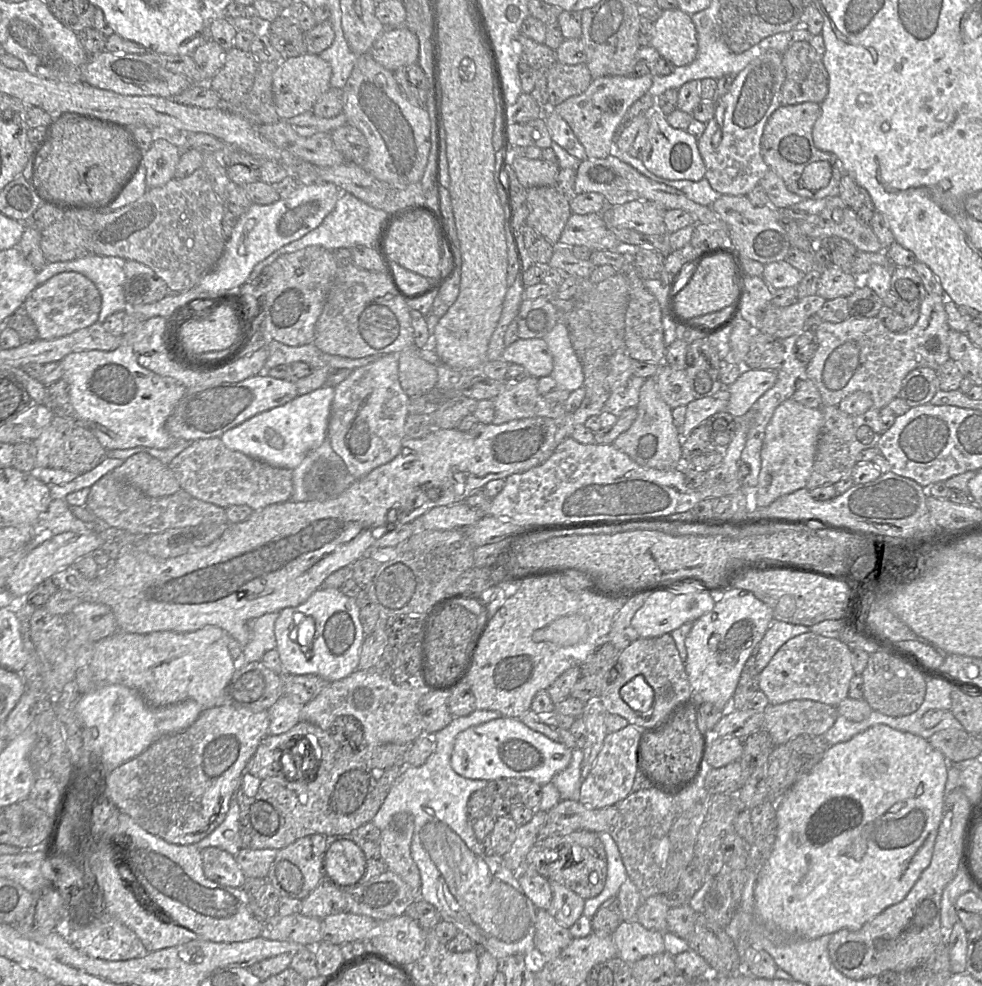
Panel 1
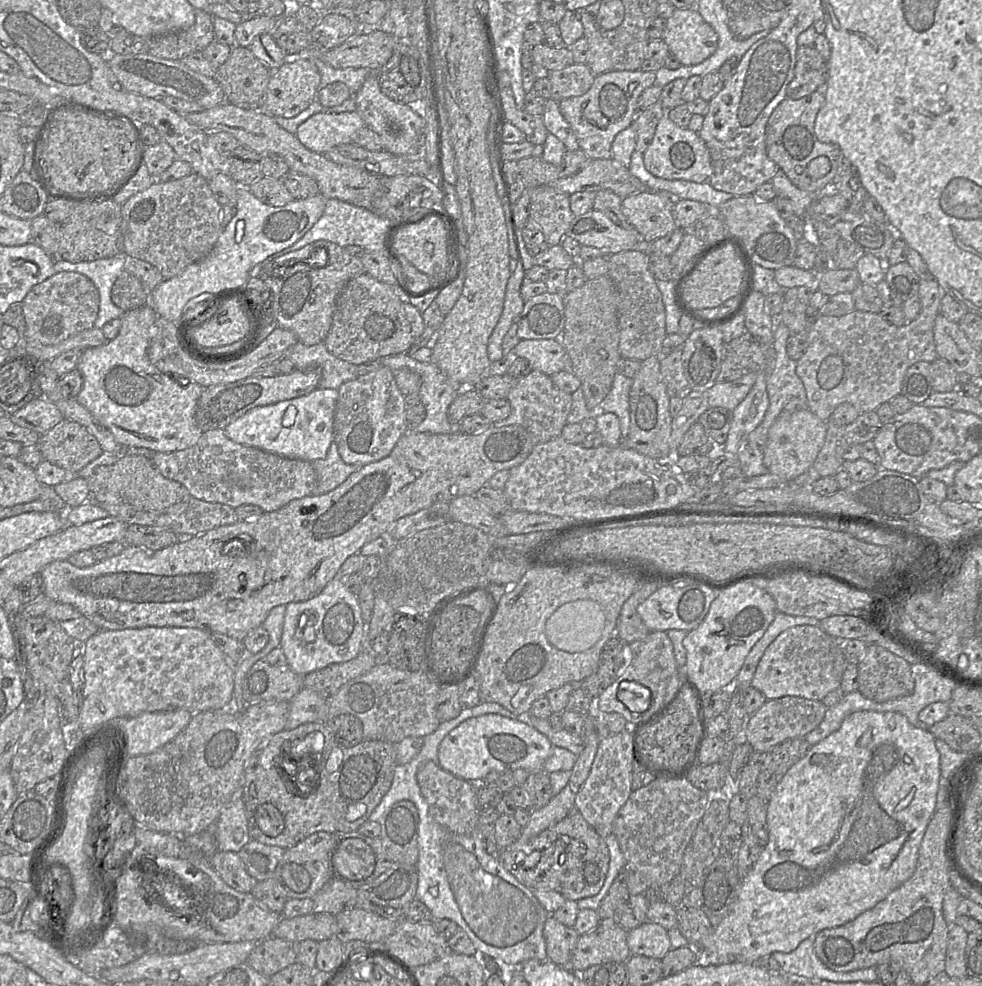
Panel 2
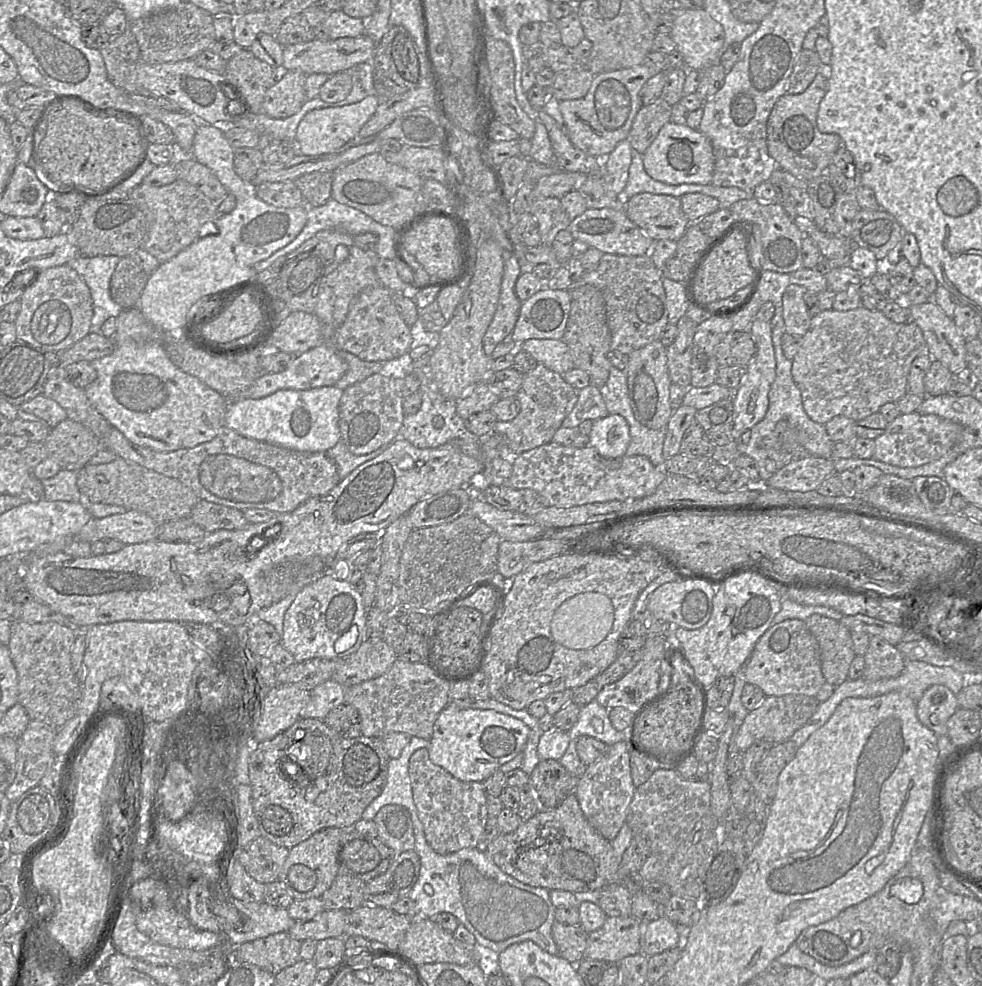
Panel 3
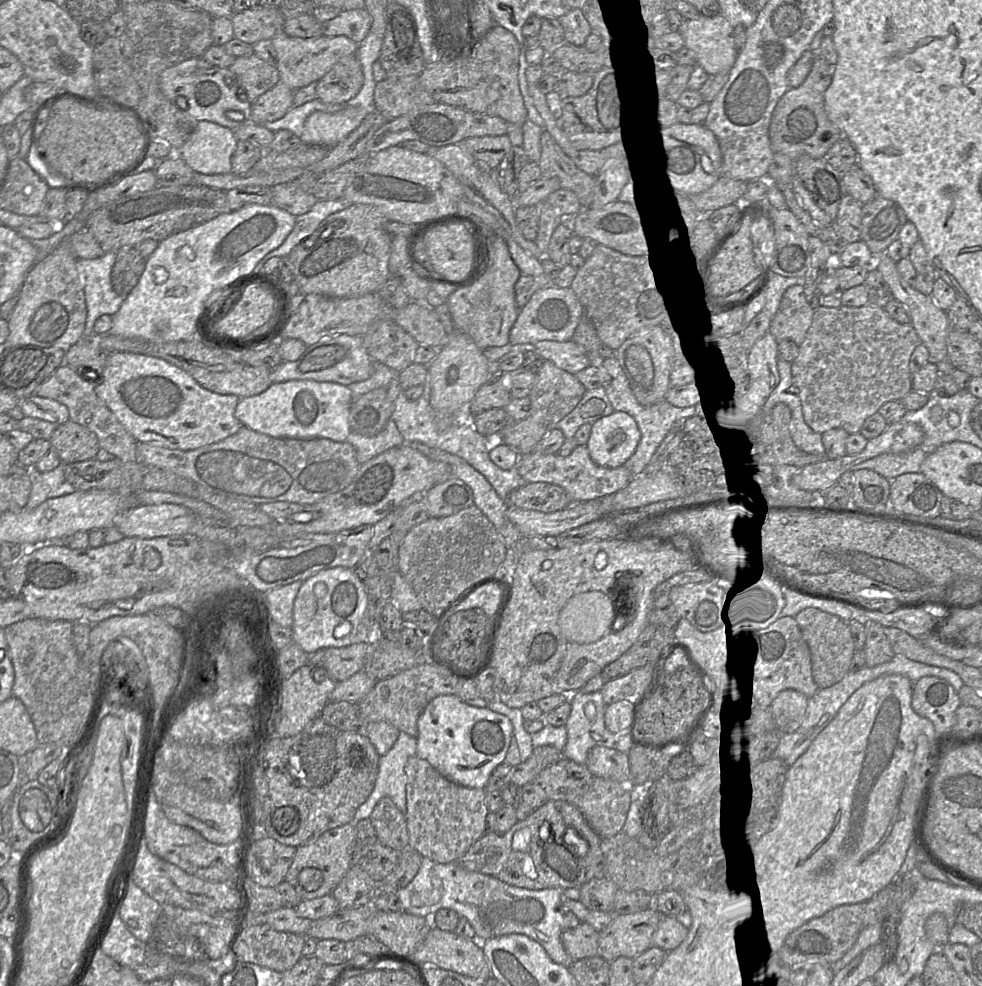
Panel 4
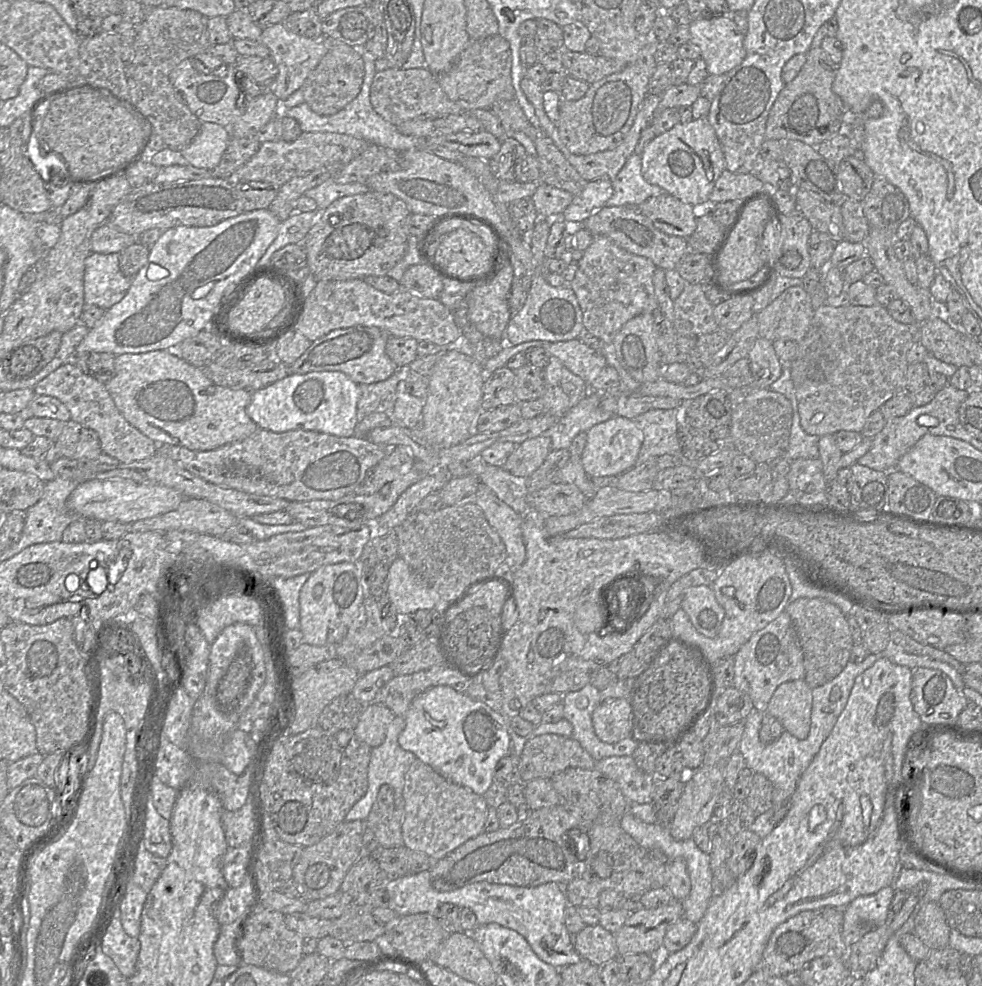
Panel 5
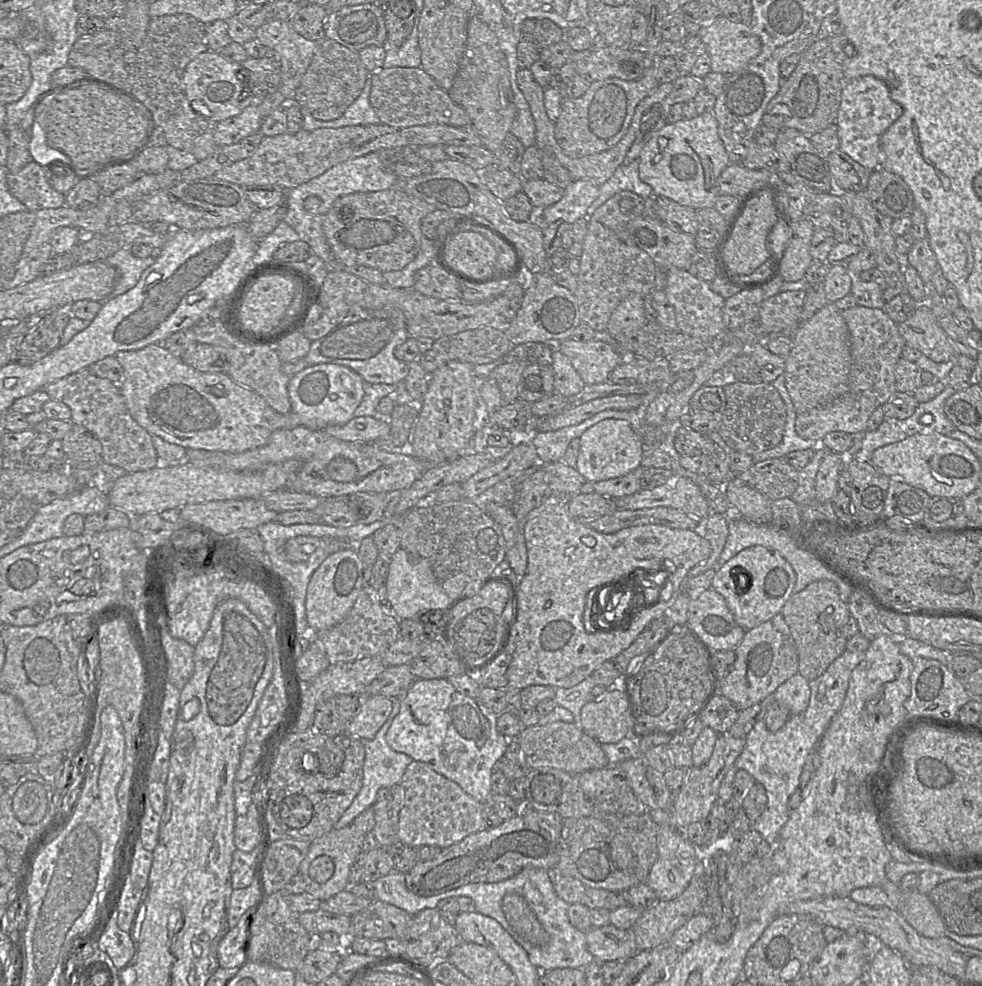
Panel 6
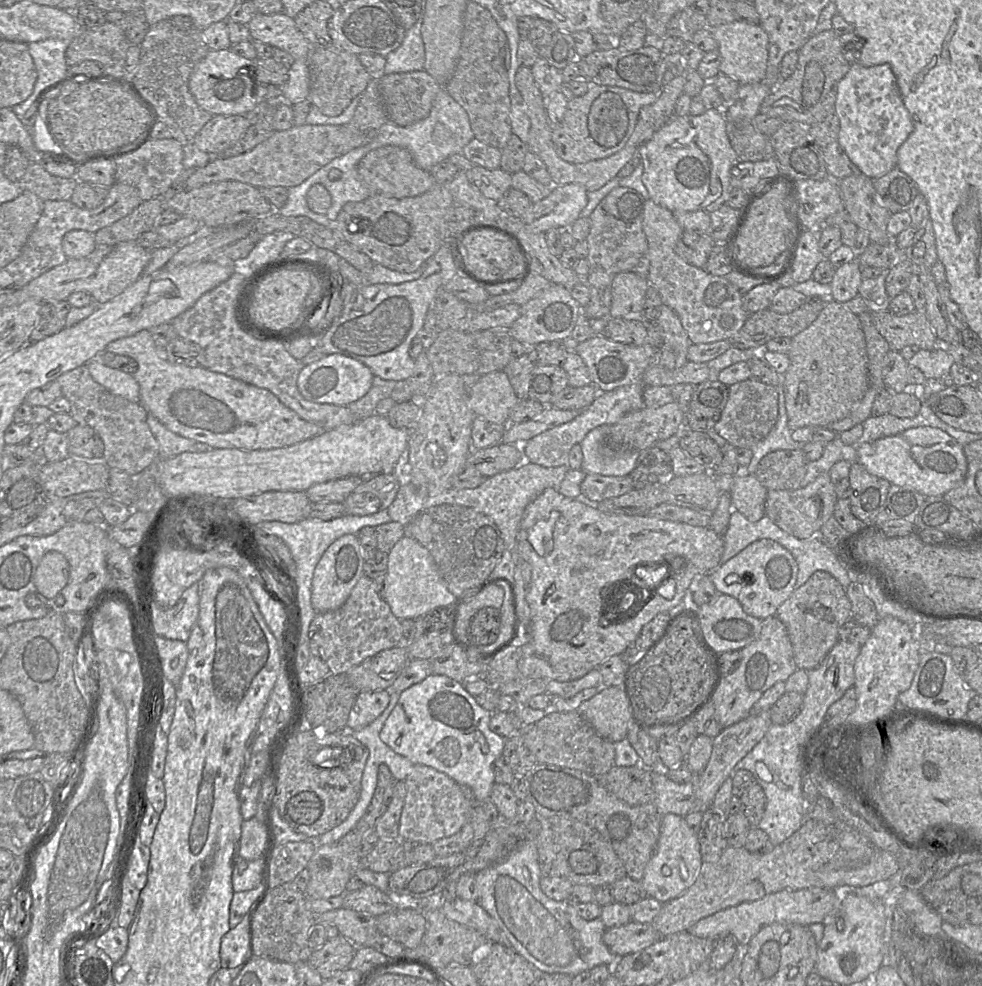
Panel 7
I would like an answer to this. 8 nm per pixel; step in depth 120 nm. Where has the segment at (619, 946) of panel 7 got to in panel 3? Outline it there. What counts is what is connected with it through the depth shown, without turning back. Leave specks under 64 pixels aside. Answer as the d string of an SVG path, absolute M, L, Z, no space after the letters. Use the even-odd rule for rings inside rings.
M558 921L552 925L552 936L558 948L558 955L571 964L585 959L588 934L580 925L571 926Z

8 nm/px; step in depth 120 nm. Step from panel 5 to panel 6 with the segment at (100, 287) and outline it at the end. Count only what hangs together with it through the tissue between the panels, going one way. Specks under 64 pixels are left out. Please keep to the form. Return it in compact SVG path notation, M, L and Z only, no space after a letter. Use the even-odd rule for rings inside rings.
M123 247L107 257L105 261L118 273L117 282L109 297L119 296L133 288L142 273L155 262L157 251L159 250L153 249L151 256L138 258L131 253L130 247Z

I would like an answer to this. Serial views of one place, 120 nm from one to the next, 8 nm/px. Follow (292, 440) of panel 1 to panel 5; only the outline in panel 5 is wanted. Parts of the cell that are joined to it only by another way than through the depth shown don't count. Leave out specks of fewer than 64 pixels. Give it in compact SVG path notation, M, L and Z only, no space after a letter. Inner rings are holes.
M339 371L289 374L271 385L253 391L246 412L260 429L273 432L310 430L337 437L351 437L359 422L357 405L360 397L359 384Z

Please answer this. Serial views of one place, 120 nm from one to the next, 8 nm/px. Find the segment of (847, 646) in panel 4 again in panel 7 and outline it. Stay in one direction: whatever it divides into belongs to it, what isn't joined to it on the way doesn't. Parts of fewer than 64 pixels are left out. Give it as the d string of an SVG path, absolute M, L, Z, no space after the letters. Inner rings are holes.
M818 570L802 586L794 590L777 608L775 616L787 629L797 669L811 670L819 666L829 651L839 641L838 631L847 620L852 619L852 607L846 595L846 590L839 581L830 573Z

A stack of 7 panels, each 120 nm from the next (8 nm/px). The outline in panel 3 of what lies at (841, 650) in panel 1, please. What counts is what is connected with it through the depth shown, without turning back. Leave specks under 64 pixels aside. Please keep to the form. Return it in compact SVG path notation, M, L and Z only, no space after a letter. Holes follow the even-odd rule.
M787 619L769 629L758 639L744 662L746 683L759 687L765 696L805 695L815 697L826 683L821 668L818 641L800 619Z

